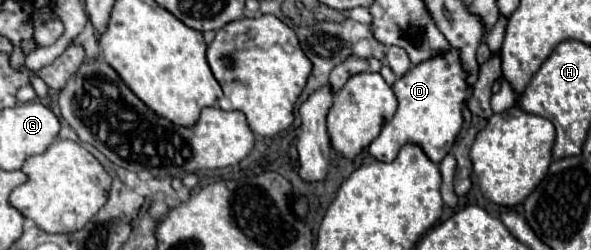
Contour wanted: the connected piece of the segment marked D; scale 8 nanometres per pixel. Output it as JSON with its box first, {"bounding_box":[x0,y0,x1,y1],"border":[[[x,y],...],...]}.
{"bounding_box":[369,48,473,164],"border":[[[451,48],[413,66],[405,76],[395,80],[393,92],[399,100],[399,108],[383,126],[381,134],[371,142],[369,154],[375,160],[391,162],[397,158],[401,146],[411,142],[419,144],[423,152],[439,164],[451,152],[453,142],[463,128],[463,108],[473,94],[473,86],[467,82],[467,72],[461,62],[461,52]]]}

